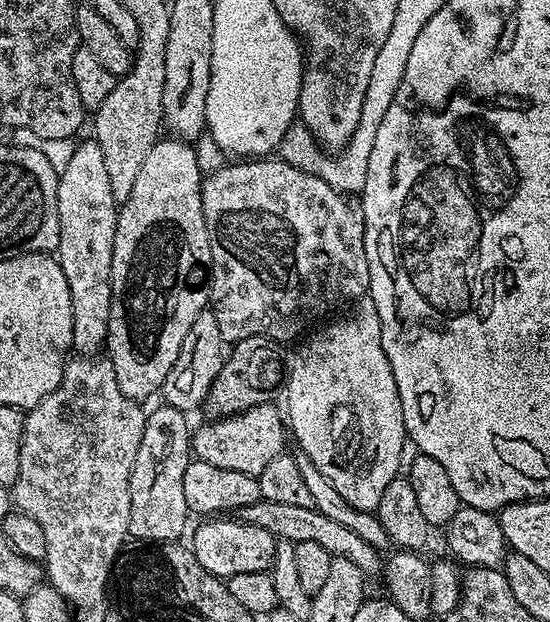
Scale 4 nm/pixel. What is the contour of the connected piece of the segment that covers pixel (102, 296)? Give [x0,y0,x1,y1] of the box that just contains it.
[55,139,119,358]

